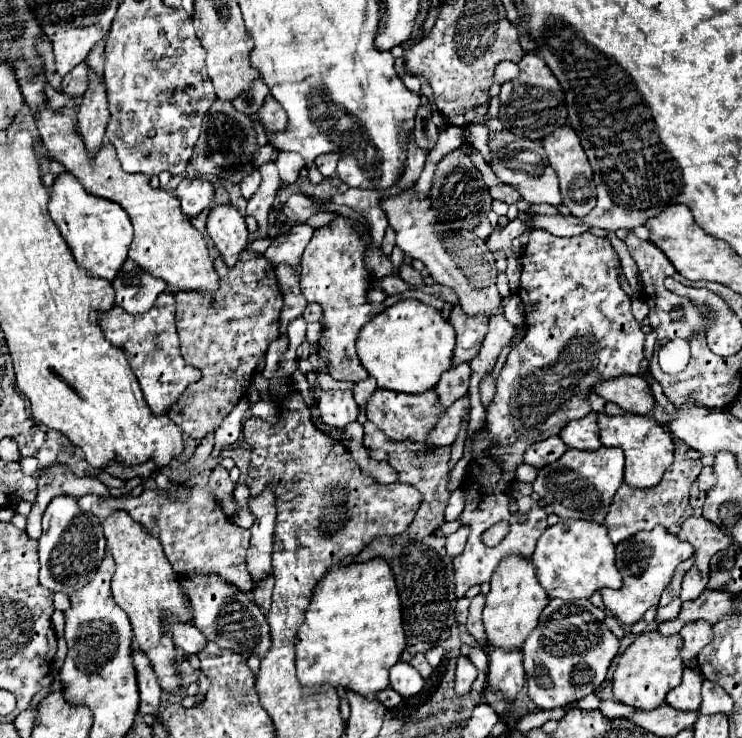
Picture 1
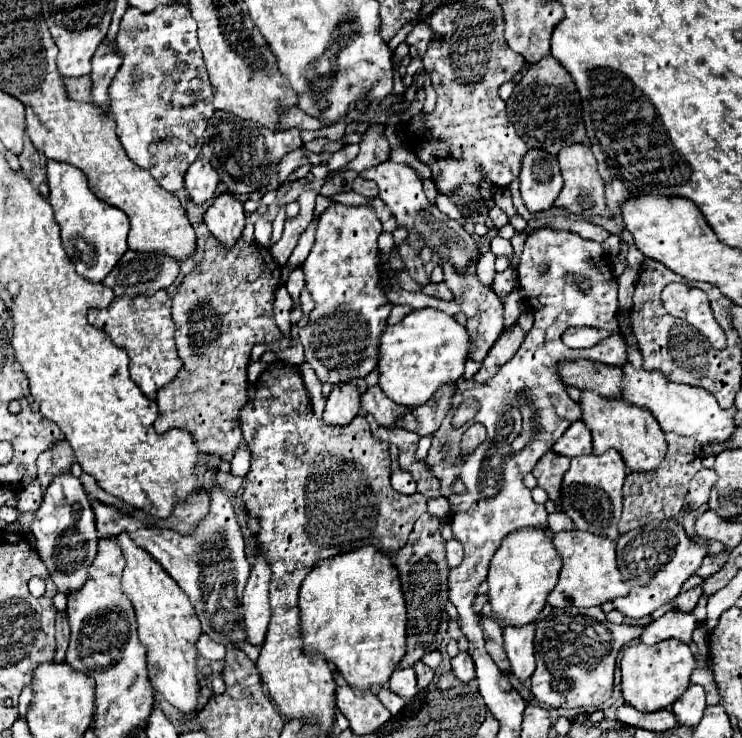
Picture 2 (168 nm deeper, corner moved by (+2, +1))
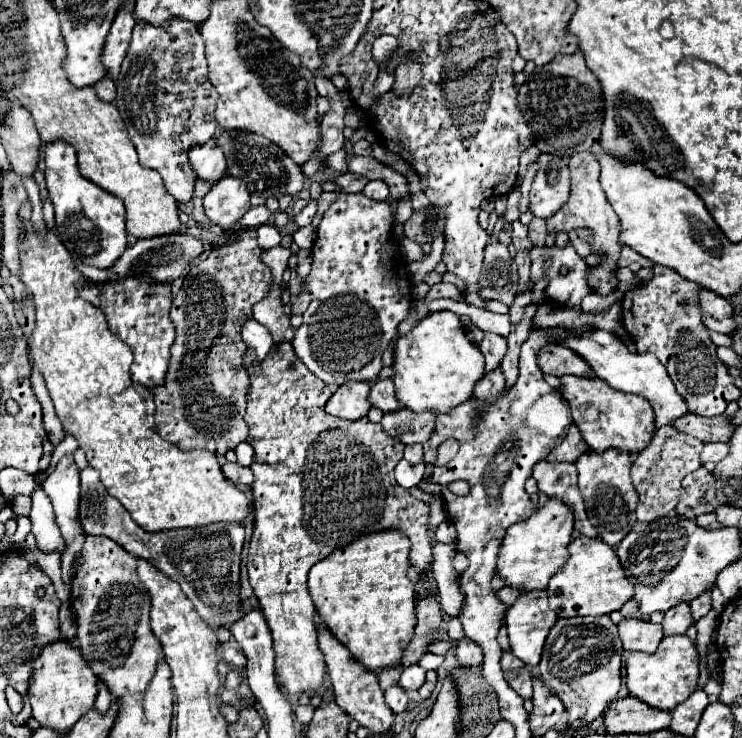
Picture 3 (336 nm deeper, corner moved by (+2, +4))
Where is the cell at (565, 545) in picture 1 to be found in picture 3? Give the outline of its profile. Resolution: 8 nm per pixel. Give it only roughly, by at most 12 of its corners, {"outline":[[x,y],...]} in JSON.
{"outline":[[579,537],[547,595],[557,617],[619,611],[633,585],[615,551]]}

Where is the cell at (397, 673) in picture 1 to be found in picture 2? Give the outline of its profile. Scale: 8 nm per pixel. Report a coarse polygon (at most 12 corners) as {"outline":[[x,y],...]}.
{"outline":[[397,668],[389,688],[401,698],[413,698],[419,688],[413,668]]}

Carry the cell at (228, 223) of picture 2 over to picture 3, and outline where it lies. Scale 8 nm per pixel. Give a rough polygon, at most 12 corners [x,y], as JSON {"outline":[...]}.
{"outline":[[239,177],[213,183],[205,215],[219,227],[235,225],[251,207]]}

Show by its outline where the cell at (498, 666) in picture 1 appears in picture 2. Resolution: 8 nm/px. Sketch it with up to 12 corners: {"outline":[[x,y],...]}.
{"outline":[[535,624],[503,628],[511,674],[521,682],[535,672]]}

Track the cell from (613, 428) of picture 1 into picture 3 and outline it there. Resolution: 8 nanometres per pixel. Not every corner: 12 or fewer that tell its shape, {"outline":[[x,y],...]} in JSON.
{"outline":[[563,375],[561,395],[589,449],[641,451],[645,397],[599,377]]}

